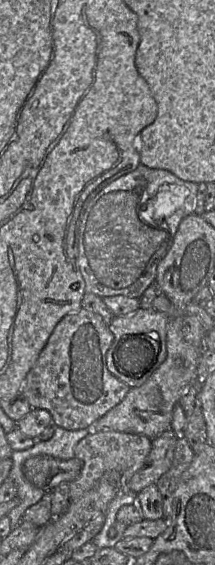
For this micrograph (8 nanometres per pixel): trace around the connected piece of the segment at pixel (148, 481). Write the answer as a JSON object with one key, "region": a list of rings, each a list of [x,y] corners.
{"region":[[[169,429],[152,439],[152,446],[143,466],[126,483],[122,490],[138,494],[145,487],[156,484],[172,466],[178,435]]]}

